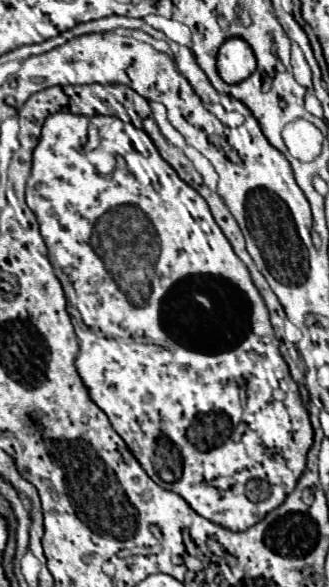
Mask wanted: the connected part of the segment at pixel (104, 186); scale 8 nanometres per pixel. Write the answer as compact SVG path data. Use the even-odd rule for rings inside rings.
M55 113L55 115L47 117L41 139L33 152L31 177L27 181L27 205L39 221L41 235L47 243L49 253L53 255L57 265L69 275L69 279L77 291L77 309L83 317L83 327L75 329L77 337L79 337L79 357L77 357L75 365L79 369L83 383L89 389L91 399L107 413L113 429L129 445L129 449L133 451L133 455L137 457L137 461L141 463L145 473L155 483L181 495L191 505L191 509L195 509L205 519L209 519L217 525L223 525L231 531L245 531L245 529L253 527L255 523L259 523L271 509L279 507L285 501L285 497L295 489L297 479L305 471L307 451L313 443L313 429L311 429L309 413L303 407L297 385L289 375L283 355L279 353L279 341L273 335L269 311L267 311L257 287L253 285L245 263L235 255L235 251L231 249L223 231L215 223L207 201L193 187L189 187L185 181L179 179L175 169L159 155L151 137L143 129L135 129L133 123L123 123L117 117L113 117L113 119L101 117L99 147L85 153L87 127L93 121L95 119L91 119L91 117L73 115L73 113ZM121 231L139 231L139 251L135 249L135 245L133 247L119 245L117 237ZM143 231L157 231L157 233L151 235L151 239L143 239L145 237ZM201 351L211 353L211 357L215 357L215 361L201 361L199 359Z

